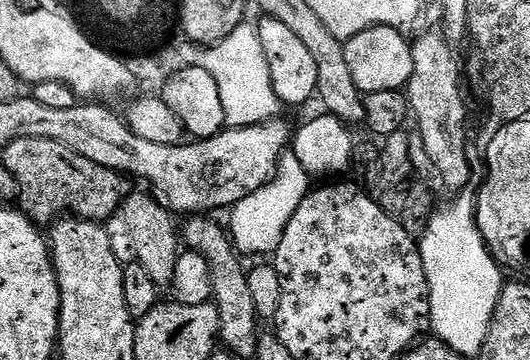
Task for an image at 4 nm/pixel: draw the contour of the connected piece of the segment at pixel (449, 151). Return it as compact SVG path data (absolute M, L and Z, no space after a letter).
M426 33L417 42L411 44L413 66L411 79L405 85L404 92L410 101L412 121L422 139L425 150L435 164L435 171L440 178L440 183L446 189L451 189L451 194L459 194L466 185L471 184L470 153L466 150L466 105L462 102L462 87L458 83L458 57L454 49L438 33Z

